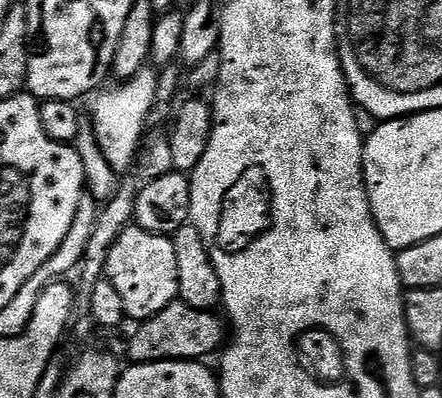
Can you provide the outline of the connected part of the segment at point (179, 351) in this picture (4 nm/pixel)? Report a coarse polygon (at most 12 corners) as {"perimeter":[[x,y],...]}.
{"perimeter":[[179,301],[143,320],[132,363],[207,360],[226,343],[215,310]]}

